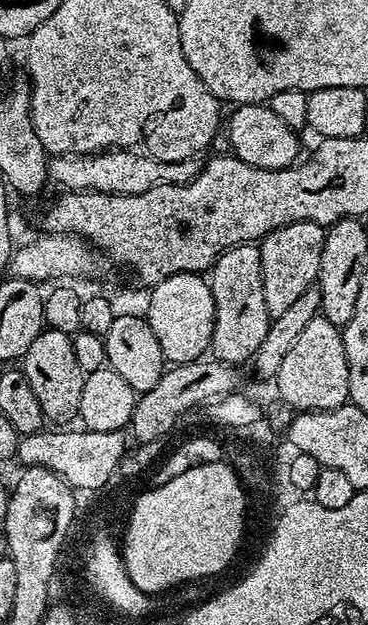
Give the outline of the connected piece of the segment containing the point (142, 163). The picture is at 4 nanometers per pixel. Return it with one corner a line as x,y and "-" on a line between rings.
105,149
96,155
58,155
49,159
49,179
57,182
65,191
102,191
112,195
134,195
147,193
155,185
171,185
172,183
188,183
194,179
199,170
196,158
184,159
181,163
164,163
145,153
133,149

